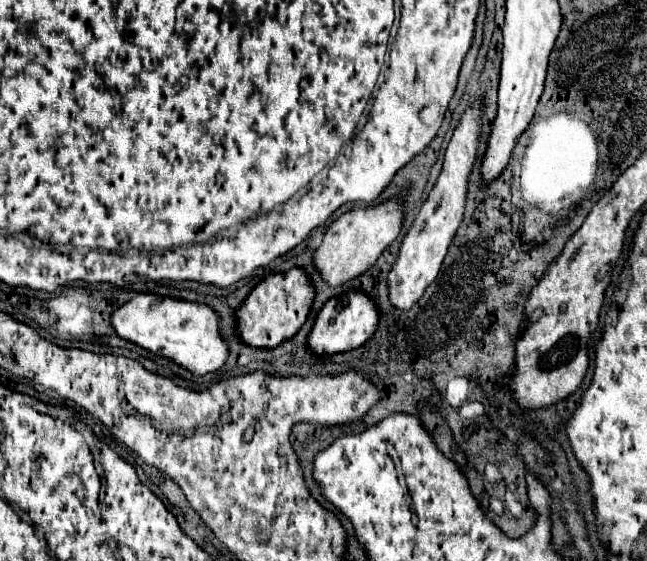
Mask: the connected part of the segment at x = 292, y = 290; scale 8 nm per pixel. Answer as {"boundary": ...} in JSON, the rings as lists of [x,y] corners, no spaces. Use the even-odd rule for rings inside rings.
{"boundary":[[[295,266],[285,274],[267,276],[253,288],[243,306],[237,310],[241,340],[255,348],[275,348],[291,340],[307,322],[313,302],[315,302],[315,288],[305,268]]]}

